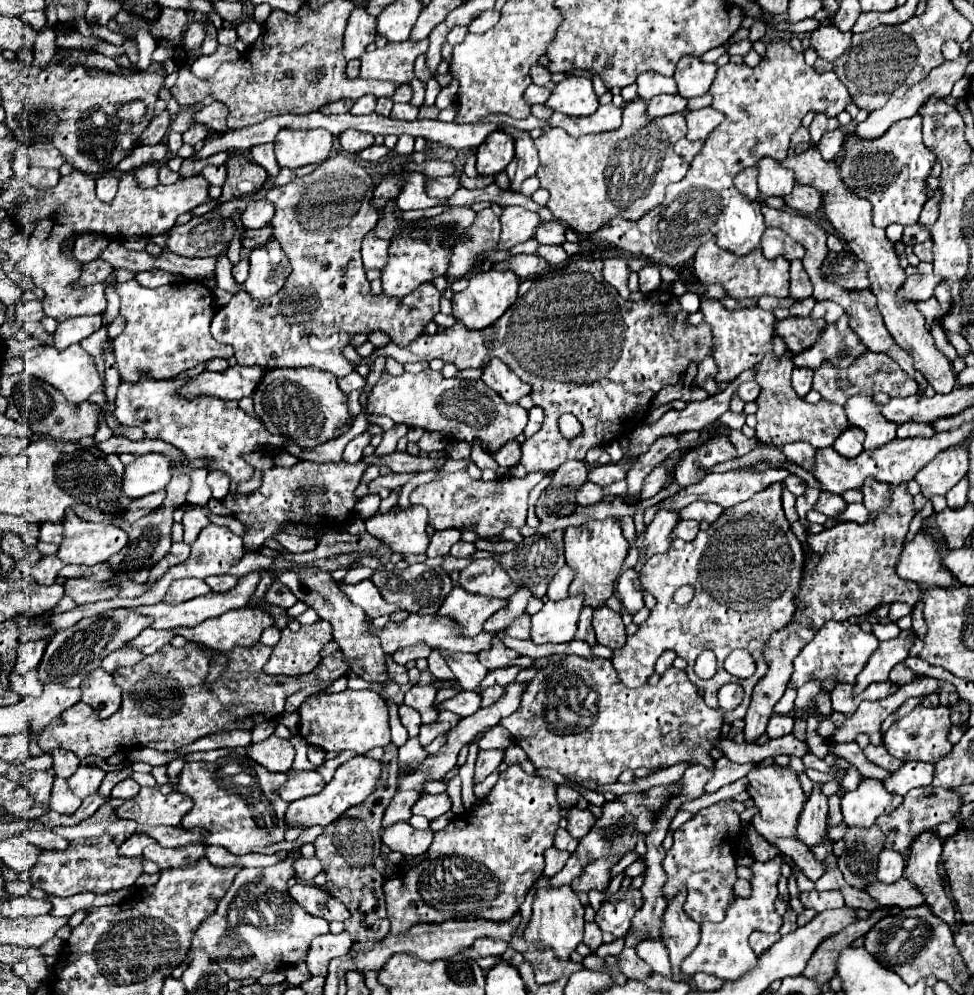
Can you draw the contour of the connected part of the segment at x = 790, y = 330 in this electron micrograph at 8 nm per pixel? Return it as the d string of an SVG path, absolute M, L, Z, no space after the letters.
M788 317L784 321L776 323L776 333L782 335L786 347L792 353L802 353L810 349L820 333L826 329L826 321L820 319L802 319L802 317Z

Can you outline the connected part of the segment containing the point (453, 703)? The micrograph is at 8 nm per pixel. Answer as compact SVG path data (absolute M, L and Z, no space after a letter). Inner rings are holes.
M462 691L452 699L440 704L439 711L449 710L462 718L474 714L481 707L481 695L476 692Z

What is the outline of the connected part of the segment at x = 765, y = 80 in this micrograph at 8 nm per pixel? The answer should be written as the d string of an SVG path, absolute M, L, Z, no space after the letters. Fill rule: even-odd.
M788 41L768 43L766 55L756 67L748 67L746 63L720 67L708 93L712 95L712 107L722 111L726 119L708 135L702 151L690 163L686 177L668 185L666 199L638 221L614 217L590 233L588 241L596 249L628 251L630 255L646 257L670 269L686 265L698 247L708 241L708 233L716 237L722 249L736 255L758 249L766 229L760 203L752 203L738 193L732 179L742 169L756 165L762 157L786 159L790 137L806 113L814 111L836 117L852 101L836 73L816 73L814 67L804 63L804 55L796 53Z

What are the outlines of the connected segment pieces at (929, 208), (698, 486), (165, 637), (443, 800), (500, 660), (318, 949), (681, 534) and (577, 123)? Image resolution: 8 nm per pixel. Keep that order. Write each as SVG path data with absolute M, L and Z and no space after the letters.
M940 191L934 193L932 199L928 199L928 203L924 205L920 217L918 217L918 225L922 227L932 227L936 223L936 217L938 217L938 201L940 201Z
M768 469L768 471L758 473L758 475L756 475L756 473L750 473L750 471L728 471L728 473L720 473L720 475L718 475L718 473L712 473L712 475L706 475L702 481L692 483L692 485L688 485L686 489L678 491L676 495L664 499L658 507L660 507L660 509L668 509L668 511L676 511L676 509L680 511L682 507L690 505L692 501L712 501L712 503L716 503L716 505L728 509L728 507L732 507L732 505L736 505L736 503L742 503L742 501L750 499L754 493L764 491L768 485L772 485L772 483L776 483L776 481L782 483L788 475L790 475L788 469Z
M152 627L144 629L138 637L134 637L132 641L126 643L126 647L132 647L132 649L138 649L140 653L144 655L152 655L156 653L160 647L164 647L166 643L170 643L170 639L174 637L174 629L166 629L166 631L156 631Z
M446 793L442 795L422 795L416 805L412 807L412 813L414 815L424 815L428 821L430 819L436 819L440 815L444 815L446 811L450 811L452 803L450 803L450 797Z
M498 637L492 639L492 647L490 647L490 649L478 653L480 663L482 663L486 669L490 669L490 671L492 671L492 669L500 669L500 667L508 667L508 663L510 663L514 657L518 657L518 653L512 651L512 649L508 649Z
M326 933L324 937L316 937L312 941L308 957L306 957L306 965L308 965L310 973L326 977L330 959L348 953L350 947L352 947L352 939L348 937L348 933L340 933L340 935Z
M680 521L674 531L672 531L672 541L682 539L682 541L692 541L698 535L698 523L696 521Z
M600 105L598 111L594 115L588 115L588 117L572 117L574 119L574 125L570 125L570 117L558 117L558 115L552 115L552 119L544 121L542 125L536 125L536 127L546 127L546 125L552 125L552 127L562 127L568 135L572 137L580 137L580 135L588 135L588 133L604 133L604 131L614 131L622 125L622 109L616 107L616 105Z

